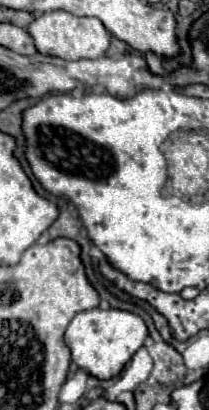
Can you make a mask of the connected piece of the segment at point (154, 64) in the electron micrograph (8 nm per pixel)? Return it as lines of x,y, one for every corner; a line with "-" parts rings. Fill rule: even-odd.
147,52
145,54
145,60
147,60
147,68
151,74
157,74
157,76
167,76
167,70
163,68
161,64
161,58
157,58
153,52

